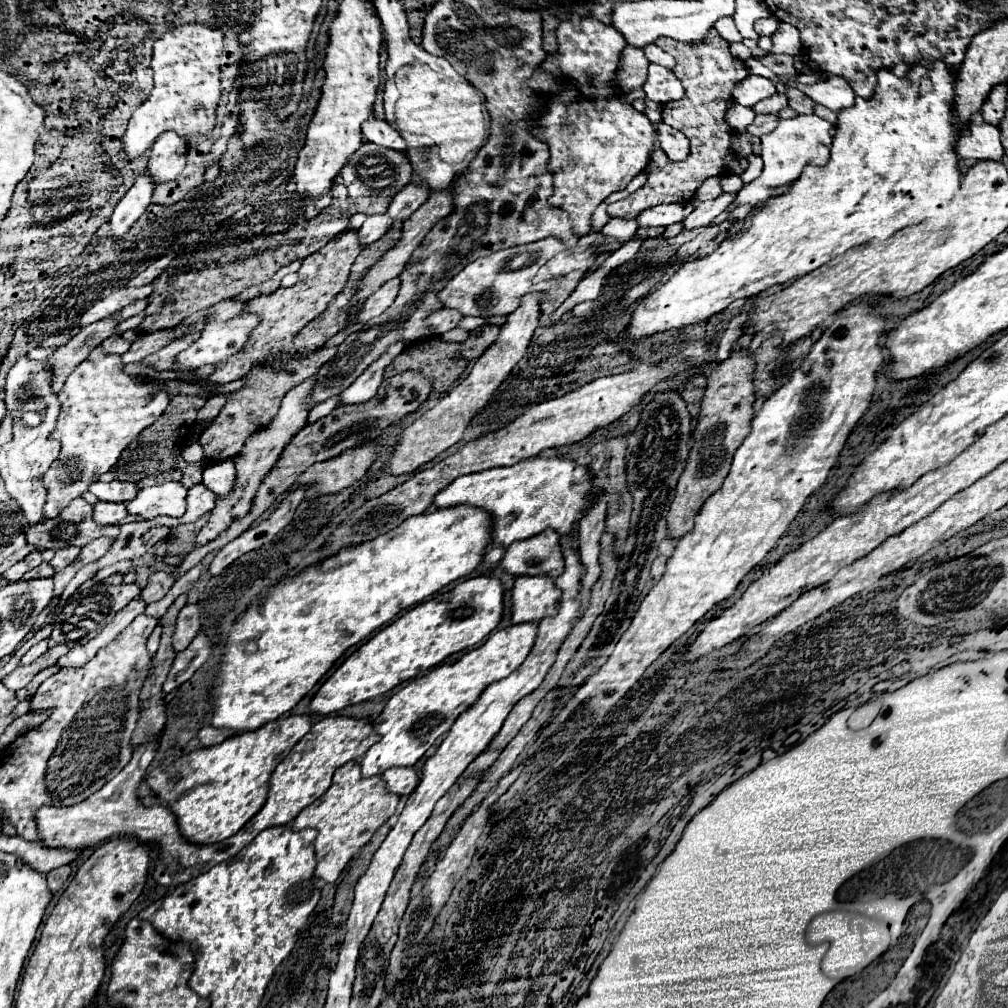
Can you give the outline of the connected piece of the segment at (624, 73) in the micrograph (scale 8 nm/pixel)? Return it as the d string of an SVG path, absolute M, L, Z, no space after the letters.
M626 44L620 58L620 68L616 74L616 86L622 92L630 92L646 82L646 70L648 70L648 58L644 52L632 44Z

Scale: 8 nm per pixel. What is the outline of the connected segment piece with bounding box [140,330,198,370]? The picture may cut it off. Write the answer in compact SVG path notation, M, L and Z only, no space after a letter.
M194 330L194 332L190 332L190 334L182 336L182 338L178 338L178 340L170 342L170 344L166 344L166 346L160 348L158 352L154 352L154 354L146 356L144 360L140 360L140 364L152 366L154 370L170 370L170 368L174 370L174 354L178 354L178 352L182 352L186 346L190 346L190 342L194 342L194 338L198 338L198 330Z

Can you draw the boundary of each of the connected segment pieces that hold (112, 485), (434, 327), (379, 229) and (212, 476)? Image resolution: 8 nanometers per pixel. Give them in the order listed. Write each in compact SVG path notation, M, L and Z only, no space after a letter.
M94 482L90 486L90 492L104 502L130 502L138 496L138 484L134 482Z
M438 308L438 312L432 312L430 318L426 318L426 326L432 330L432 334L444 334L452 328L456 328L458 320L462 318L462 314L458 314L456 310L448 310L448 308Z
M382 214L382 216L370 216L370 218L362 224L362 228L358 230L358 240L360 240L360 244L362 244L362 246L368 246L370 242L376 242L390 226L394 226L394 222L392 222L386 214Z
M232 460L208 464L202 476L204 476L204 480L202 480L204 486L208 486L220 498L232 496L232 492L236 488L236 482L238 482L236 468L234 468Z

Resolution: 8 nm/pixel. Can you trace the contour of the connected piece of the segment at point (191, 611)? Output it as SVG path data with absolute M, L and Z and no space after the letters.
M186 604L176 618L176 628L172 634L172 646L174 650L184 650L192 638L200 630L200 616L198 616L198 606L196 604Z

